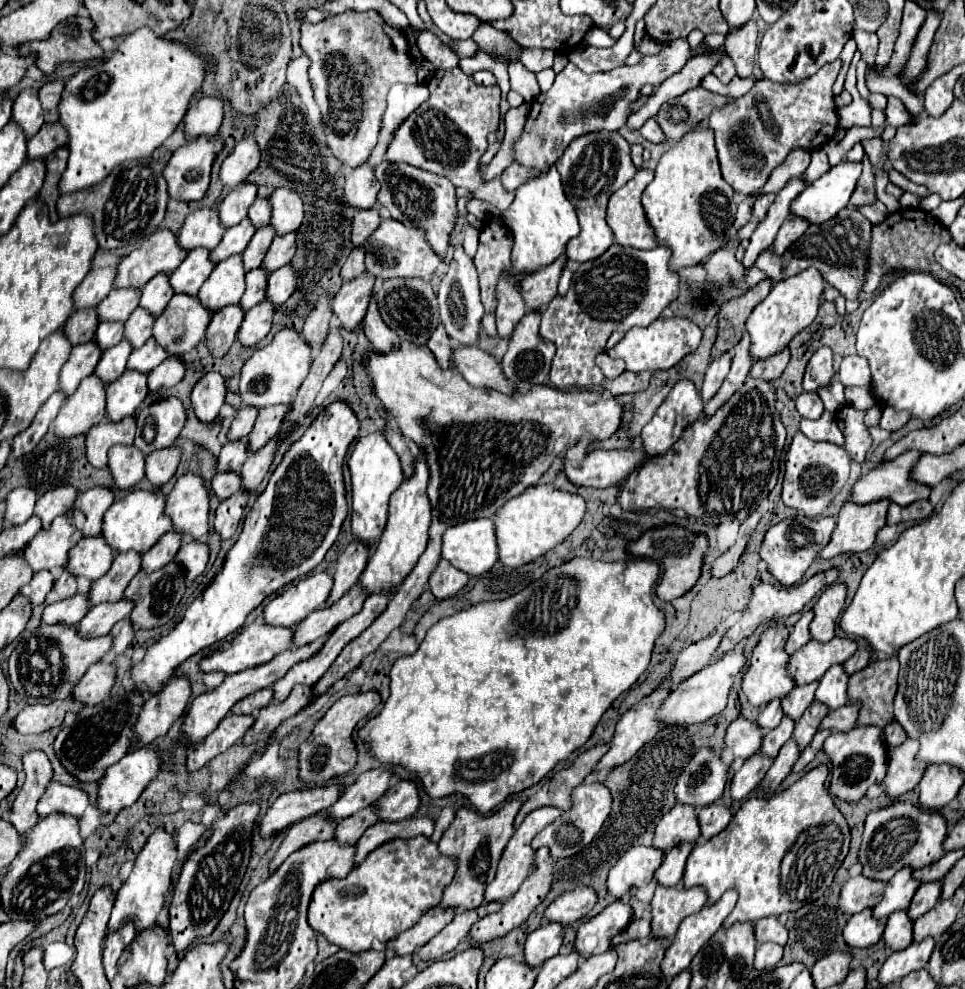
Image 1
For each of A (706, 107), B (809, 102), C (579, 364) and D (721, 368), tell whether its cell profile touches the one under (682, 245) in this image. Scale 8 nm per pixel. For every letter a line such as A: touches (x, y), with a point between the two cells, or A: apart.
A: touches (689, 131)
B: touches (718, 159)
C: touches (671, 256)
D: apart

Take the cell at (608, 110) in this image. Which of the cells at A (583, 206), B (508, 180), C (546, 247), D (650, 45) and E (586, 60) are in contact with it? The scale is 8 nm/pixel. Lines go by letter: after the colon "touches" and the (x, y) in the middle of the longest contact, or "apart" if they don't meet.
A: touches (581, 135)
B: touches (524, 165)
C: touches (544, 168)
D: touches (656, 54)
E: touches (595, 71)

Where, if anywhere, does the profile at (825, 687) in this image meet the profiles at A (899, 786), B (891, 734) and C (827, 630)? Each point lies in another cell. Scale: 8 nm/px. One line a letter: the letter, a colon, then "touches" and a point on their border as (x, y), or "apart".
A: apart
B: apart
C: apart

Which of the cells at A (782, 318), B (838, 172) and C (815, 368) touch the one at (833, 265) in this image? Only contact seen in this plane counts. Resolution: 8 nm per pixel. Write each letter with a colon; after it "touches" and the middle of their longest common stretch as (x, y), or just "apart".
A: touches (802, 271)
B: touches (831, 217)
C: apart

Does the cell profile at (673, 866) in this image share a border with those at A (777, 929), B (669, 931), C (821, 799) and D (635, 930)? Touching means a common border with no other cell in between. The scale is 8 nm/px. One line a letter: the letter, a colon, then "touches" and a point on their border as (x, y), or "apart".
A: apart
B: touches (670, 887)
C: touches (685, 864)
D: apart

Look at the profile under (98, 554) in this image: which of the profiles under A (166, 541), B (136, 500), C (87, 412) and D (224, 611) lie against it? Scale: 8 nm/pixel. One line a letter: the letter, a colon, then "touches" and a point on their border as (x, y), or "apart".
A: apart
B: touches (108, 544)
C: apart
D: apart

